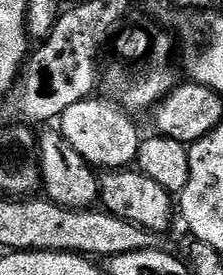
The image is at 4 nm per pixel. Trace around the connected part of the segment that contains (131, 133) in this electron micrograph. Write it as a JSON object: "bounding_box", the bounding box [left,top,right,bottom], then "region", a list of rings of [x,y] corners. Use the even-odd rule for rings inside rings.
{"bounding_box":[59,96,143,171],"region":[[[86,96],[80,101],[71,103],[67,111],[59,118],[59,131],[87,159],[97,171],[116,171],[130,168],[139,155],[139,147],[143,140],[143,133],[137,130],[137,125],[132,116],[120,105],[100,96]],[[101,100],[101,101],[100,101]],[[133,120],[133,121],[132,121]]]}

